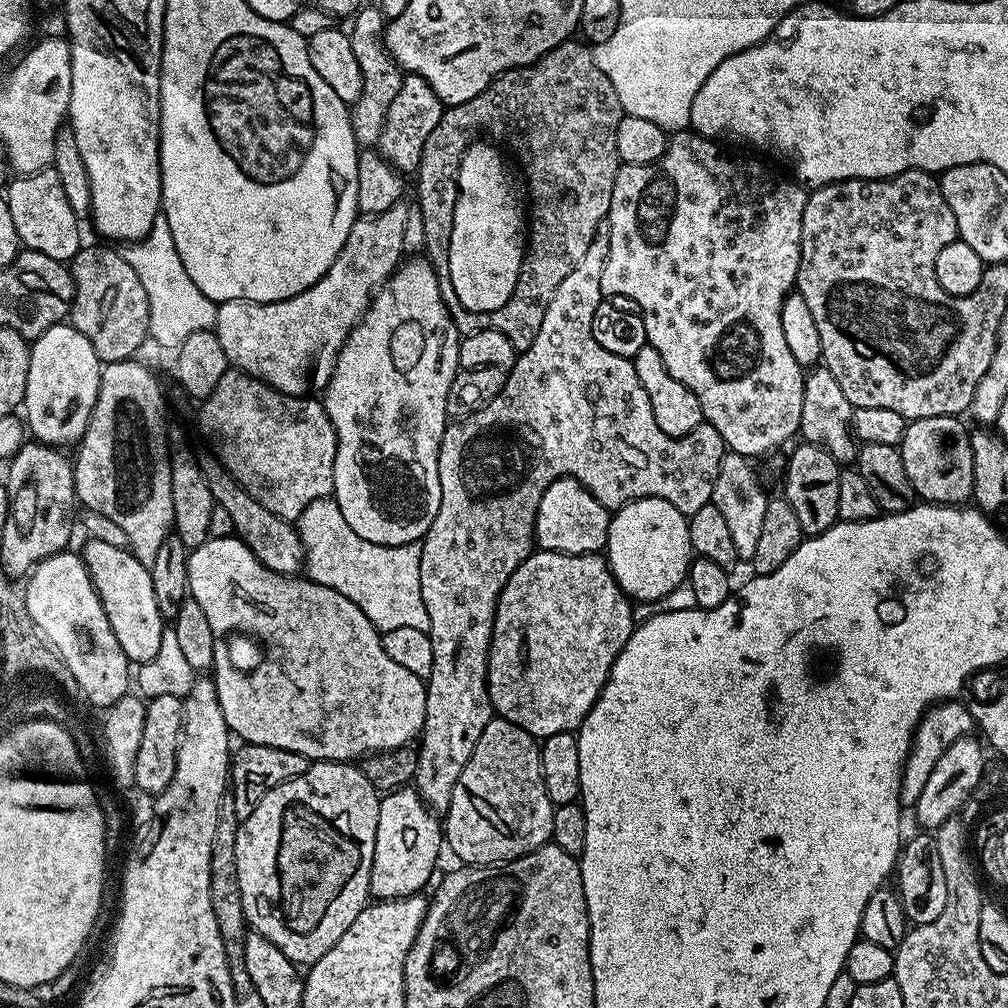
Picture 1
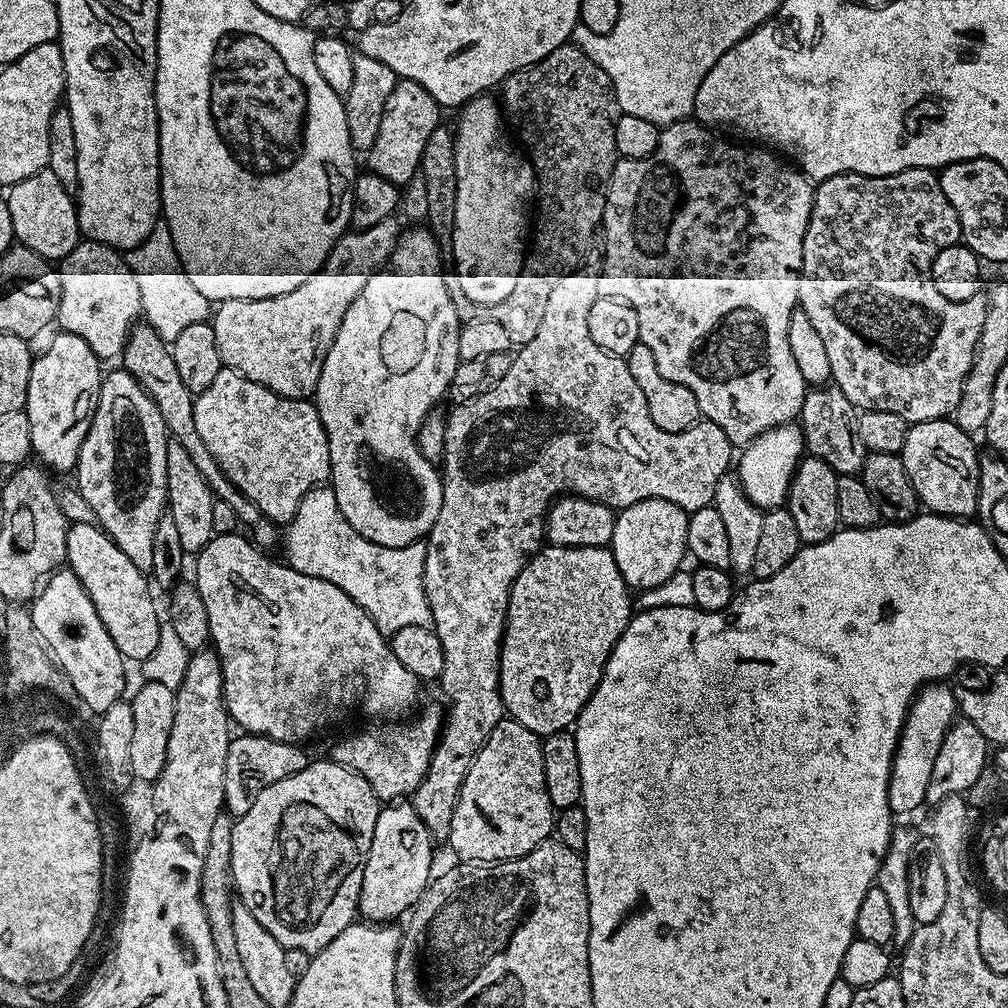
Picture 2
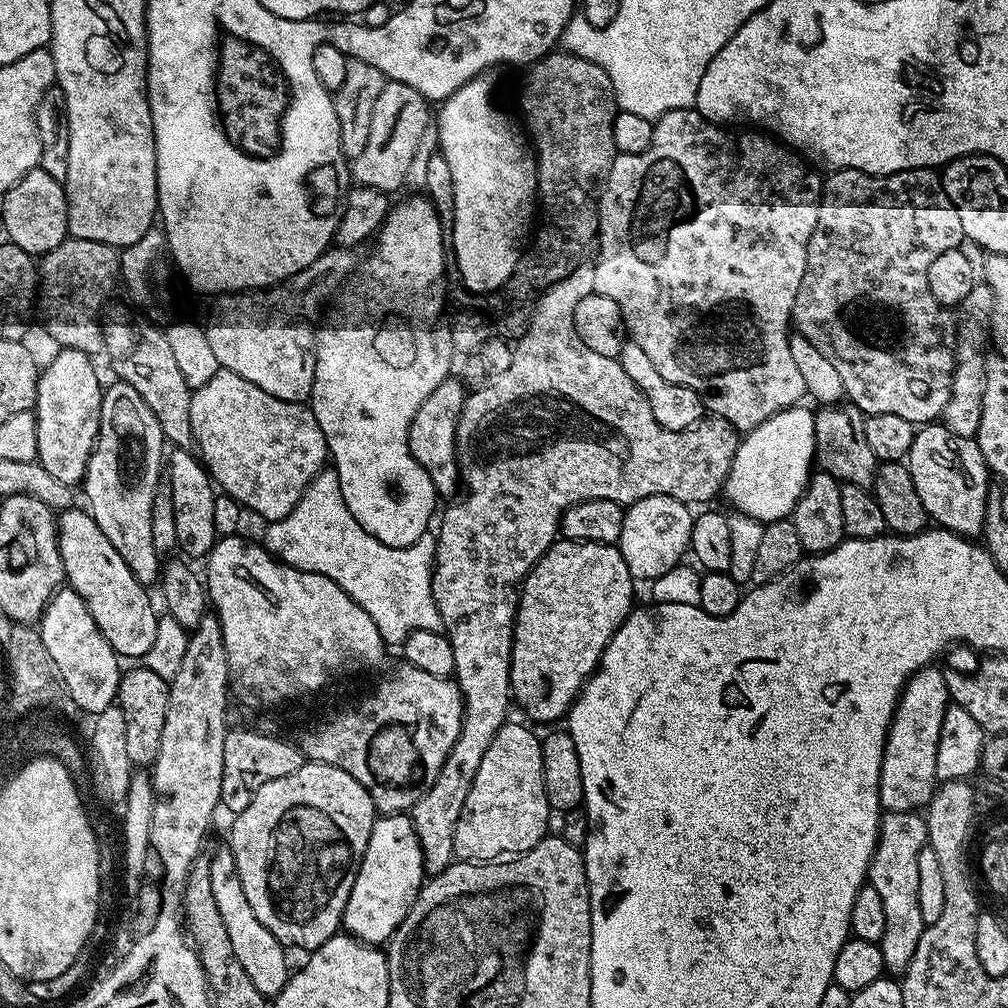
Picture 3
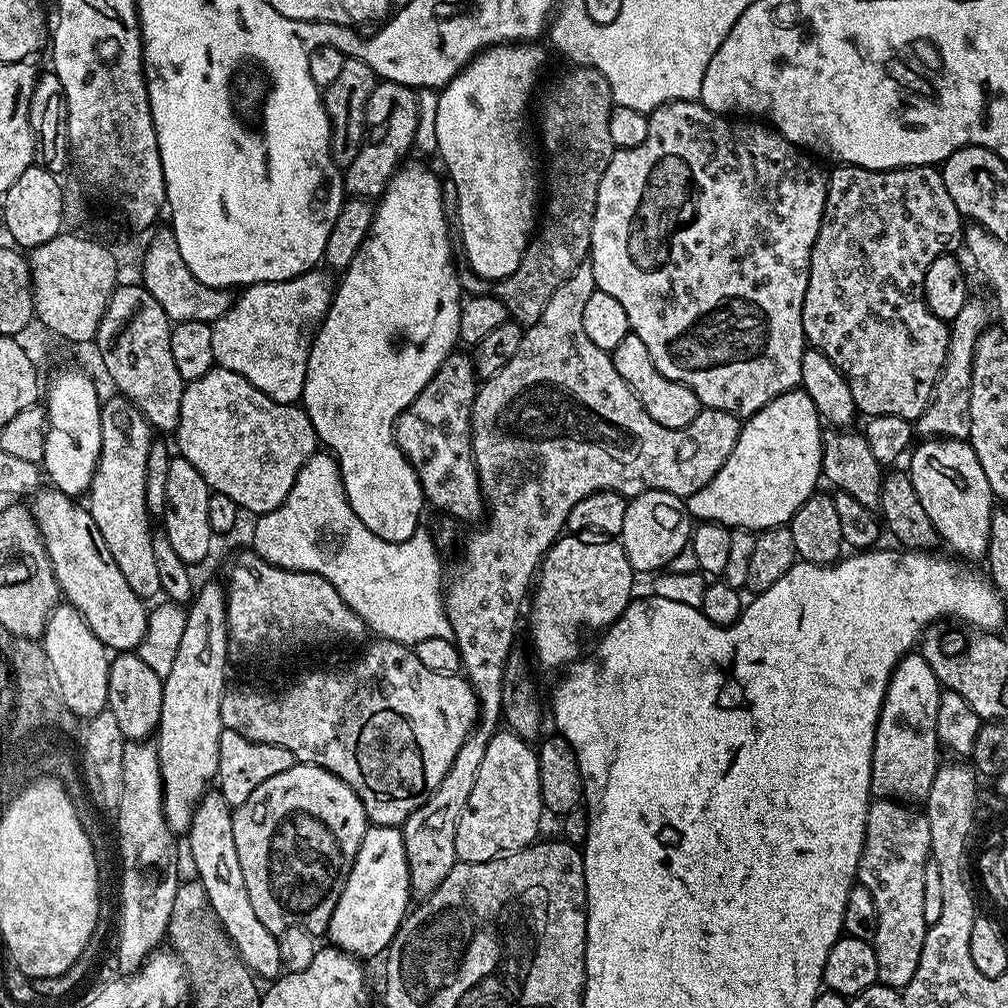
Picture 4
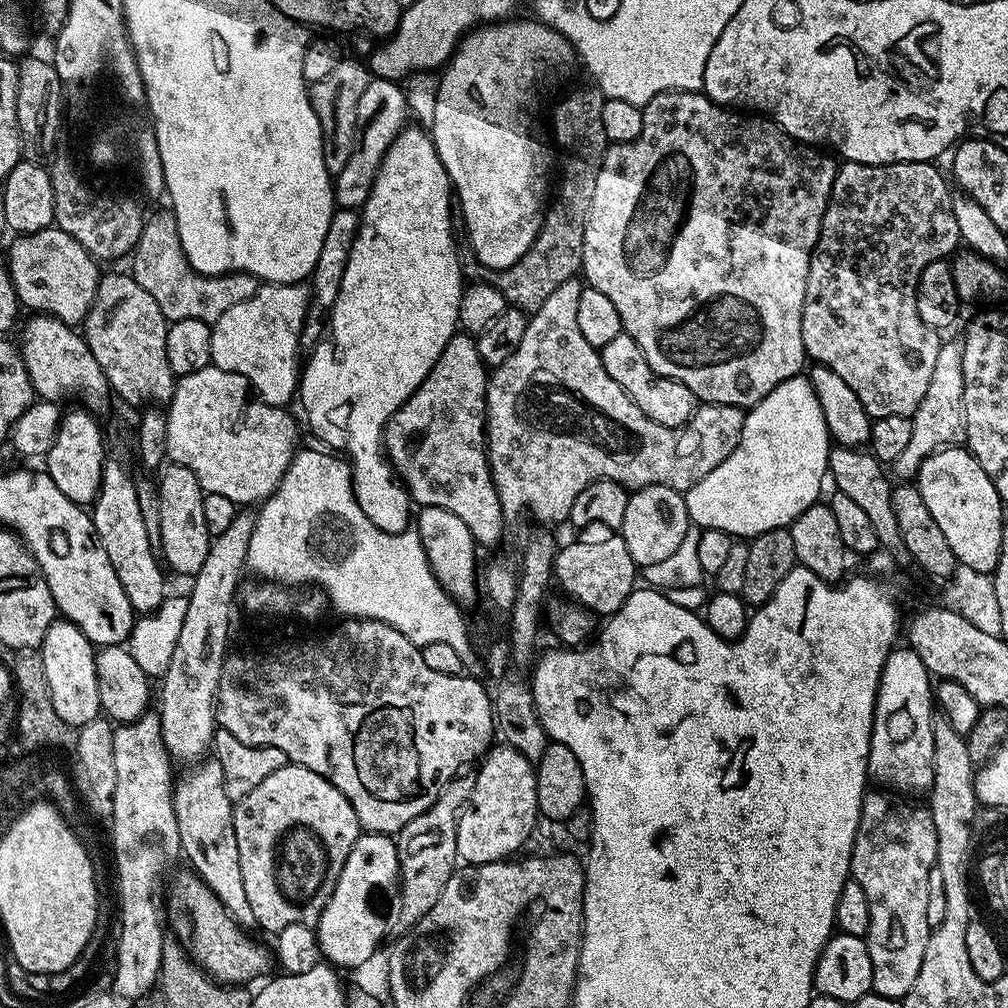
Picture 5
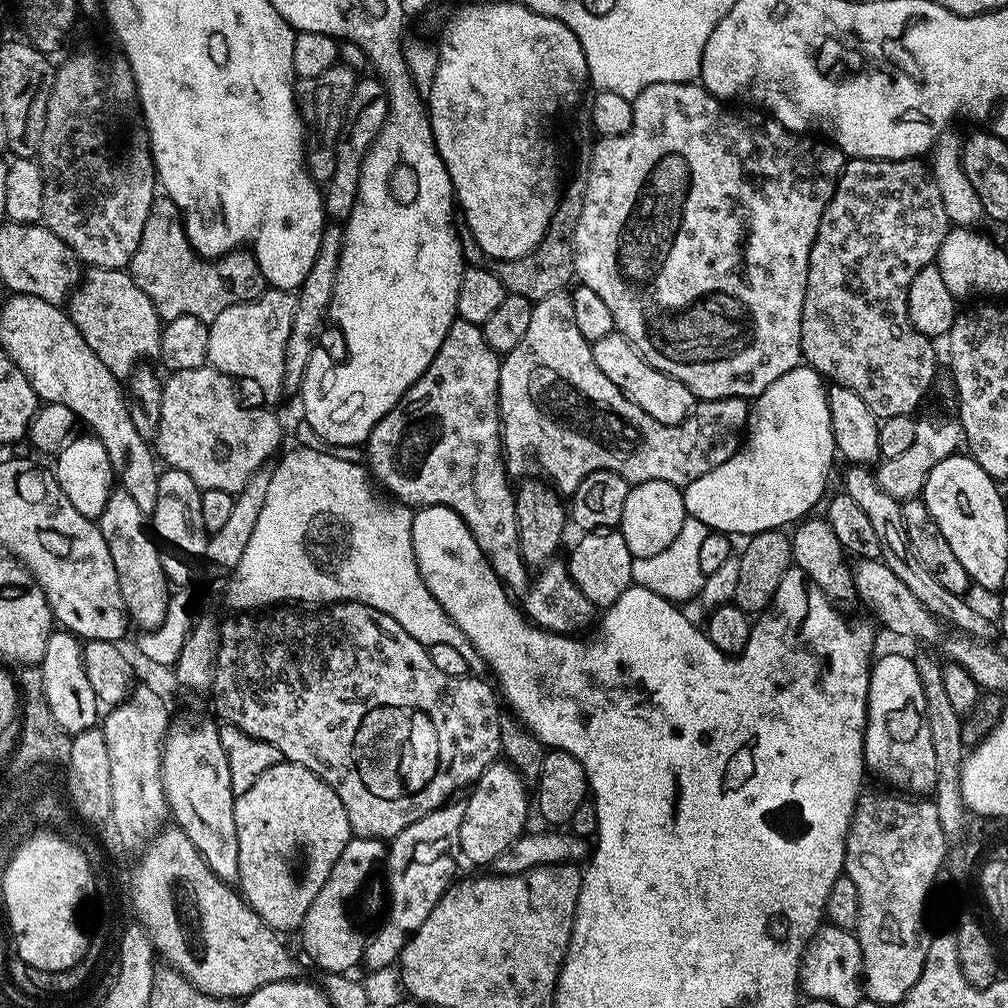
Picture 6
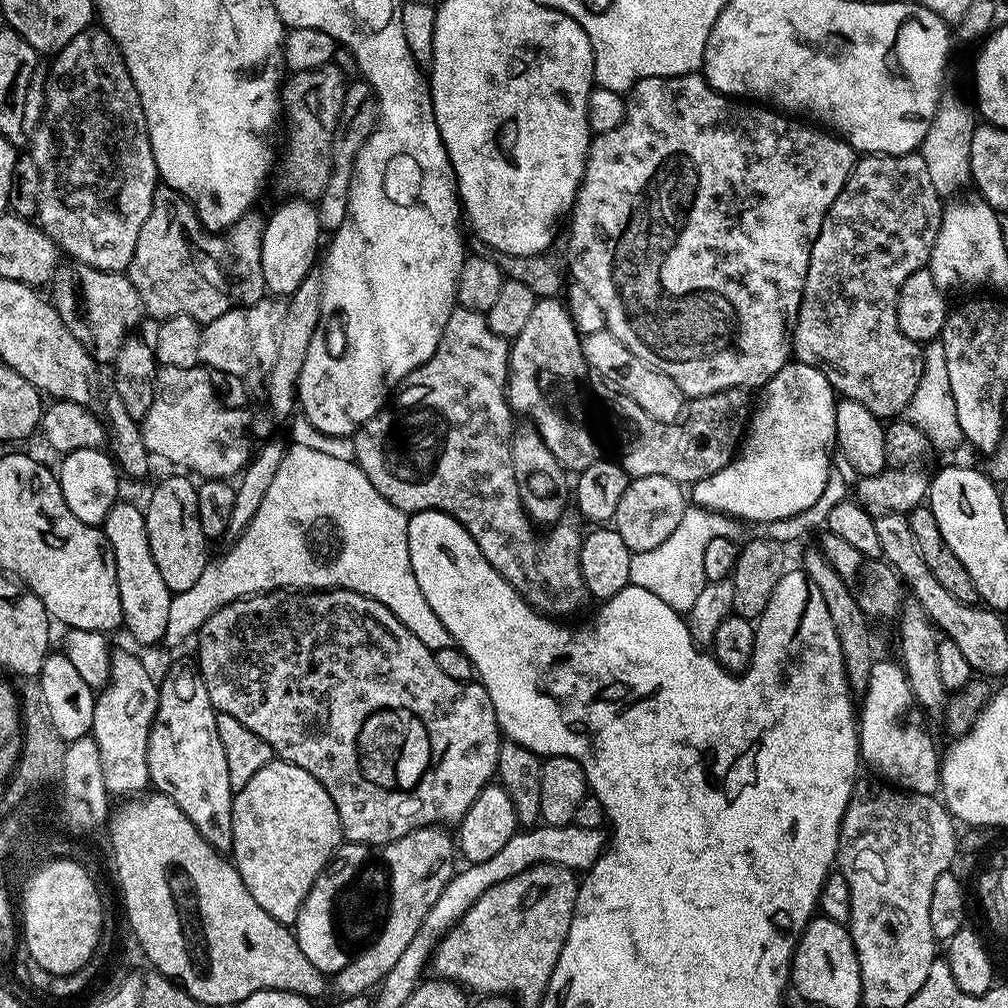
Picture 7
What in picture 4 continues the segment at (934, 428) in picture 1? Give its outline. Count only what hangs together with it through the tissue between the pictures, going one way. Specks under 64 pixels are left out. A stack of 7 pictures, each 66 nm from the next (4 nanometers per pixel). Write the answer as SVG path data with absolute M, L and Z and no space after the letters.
M924 438L911 449L911 456L912 465L907 465L906 471L912 477L914 490L918 490L918 498L922 498L926 514L930 514L930 522L934 522L937 537L943 543L945 540L957 557L969 561L987 557L994 497L971 444L967 440Z

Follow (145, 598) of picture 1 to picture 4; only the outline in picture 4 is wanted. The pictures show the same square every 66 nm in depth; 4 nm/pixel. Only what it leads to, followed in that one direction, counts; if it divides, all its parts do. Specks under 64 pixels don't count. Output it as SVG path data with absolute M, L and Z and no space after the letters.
M44 486L31 497L30 511L44 539L61 597L74 605L78 614L82 614L82 618L86 618L90 630L94 630L94 634L104 643L105 648L116 654L139 649L146 634L149 609L145 601L141 600L138 594L134 594L134 590L130 590L126 578L122 578L122 570L118 570L110 550L106 550L106 542L102 542L102 534L97 530L87 507L73 497L62 494L57 488Z

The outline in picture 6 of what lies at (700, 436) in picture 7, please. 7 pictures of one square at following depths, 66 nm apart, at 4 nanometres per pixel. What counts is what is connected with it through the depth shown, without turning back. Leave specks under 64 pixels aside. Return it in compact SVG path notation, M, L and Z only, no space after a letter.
M567 291L555 292L550 294L550 298L542 298L533 303L530 327L526 329L522 342L518 342L518 346L514 346L514 350L506 353L500 361L498 402L500 403L500 438L504 446L504 462L509 477L524 476L528 472L528 464L537 464L540 467L541 474L548 476L547 483L560 494L576 492L578 482L582 482L582 478L586 478L586 474L590 474L594 470L610 470L622 478L626 478L629 485L641 484L647 480L661 480L677 486L694 482L694 478L702 478L702 474L710 474L710 470L722 466L722 462L726 462L737 452L748 427L750 415L749 401L743 396L731 396L721 400L699 401L696 407L692 409L692 413L681 424L658 422L643 403L626 398L626 394L622 394L622 390L618 390L618 386L614 382L610 382L610 378L606 378L606 374L602 374L602 370L598 370L598 362L594 362L590 341L582 338L582 334L578 334L578 325L574 322L574 302Z

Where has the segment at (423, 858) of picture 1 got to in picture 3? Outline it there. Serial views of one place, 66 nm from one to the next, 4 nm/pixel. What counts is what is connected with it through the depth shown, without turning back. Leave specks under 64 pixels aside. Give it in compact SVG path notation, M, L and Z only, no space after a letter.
M384 814L376 819L370 830L370 842L366 842L366 854L360 863L350 898L346 898L346 910L342 928L347 935L363 944L387 945L398 926L412 909L416 895L425 887L426 873L422 846L408 814Z

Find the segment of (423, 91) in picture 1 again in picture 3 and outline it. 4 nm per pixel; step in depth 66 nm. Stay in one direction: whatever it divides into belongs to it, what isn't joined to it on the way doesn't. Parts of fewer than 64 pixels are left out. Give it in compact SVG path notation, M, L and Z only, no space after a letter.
M388 80L374 102L374 114L370 114L370 139L366 150L350 162L350 180L352 184L374 186L389 194L396 194L406 185L406 173L414 162L414 153L418 151L418 141L422 133L430 127L428 120L429 97L424 96L419 88L406 86L404 80Z

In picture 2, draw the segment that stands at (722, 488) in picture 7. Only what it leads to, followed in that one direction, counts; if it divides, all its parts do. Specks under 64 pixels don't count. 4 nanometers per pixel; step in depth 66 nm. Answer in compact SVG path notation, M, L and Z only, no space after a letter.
M795 423L783 424L774 430L768 430L743 449L738 456L738 475L744 492L761 510L781 507L787 501L788 488L792 476L796 473L802 457L805 455L804 430Z

